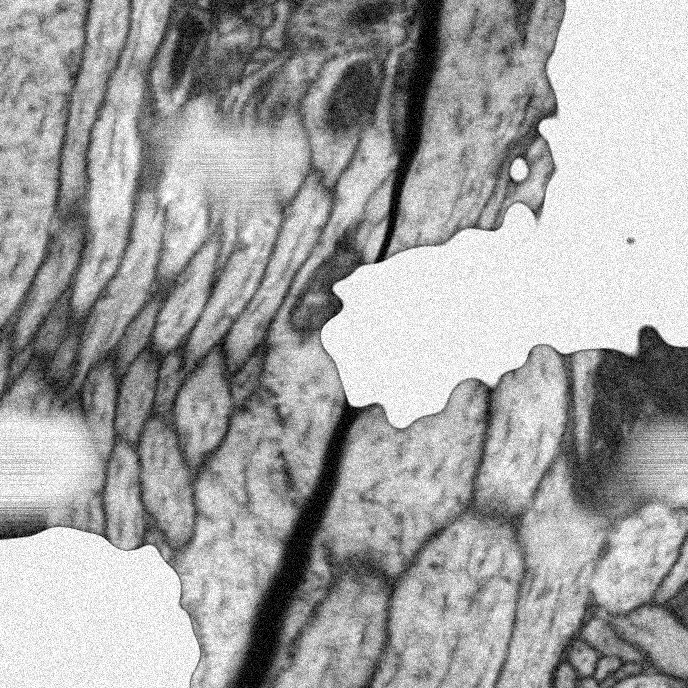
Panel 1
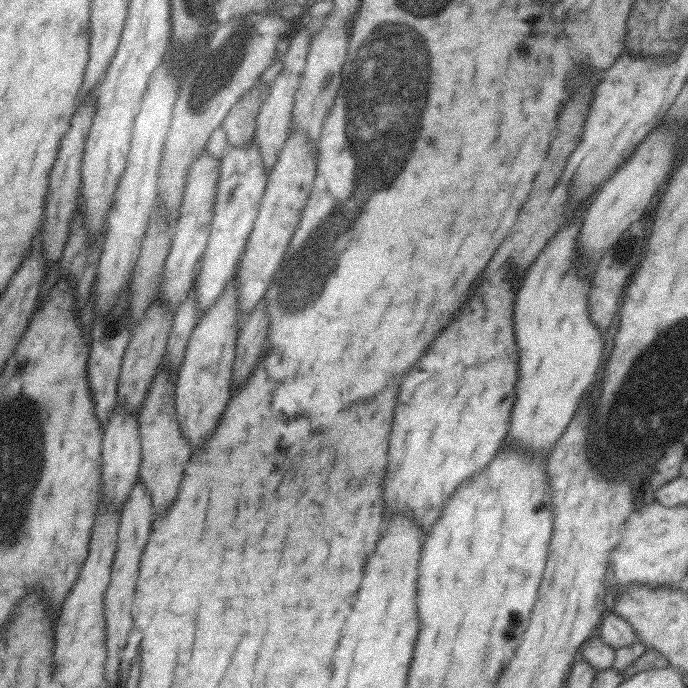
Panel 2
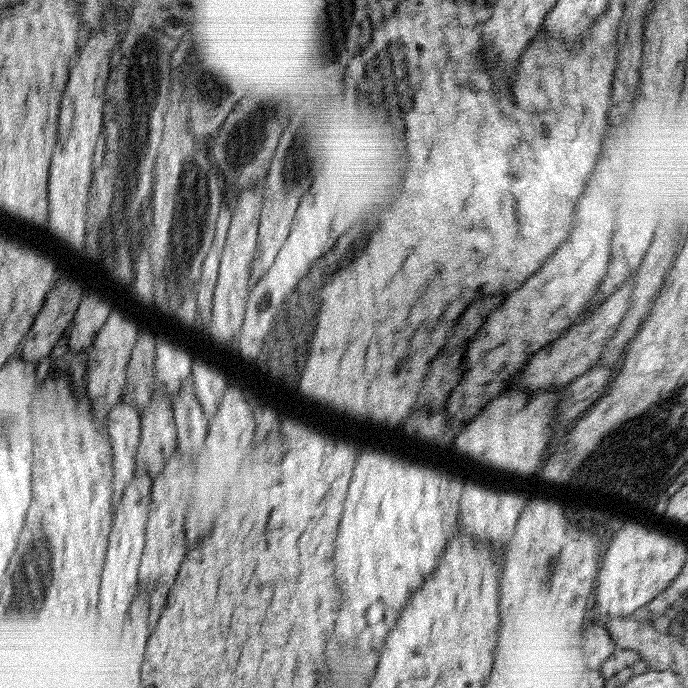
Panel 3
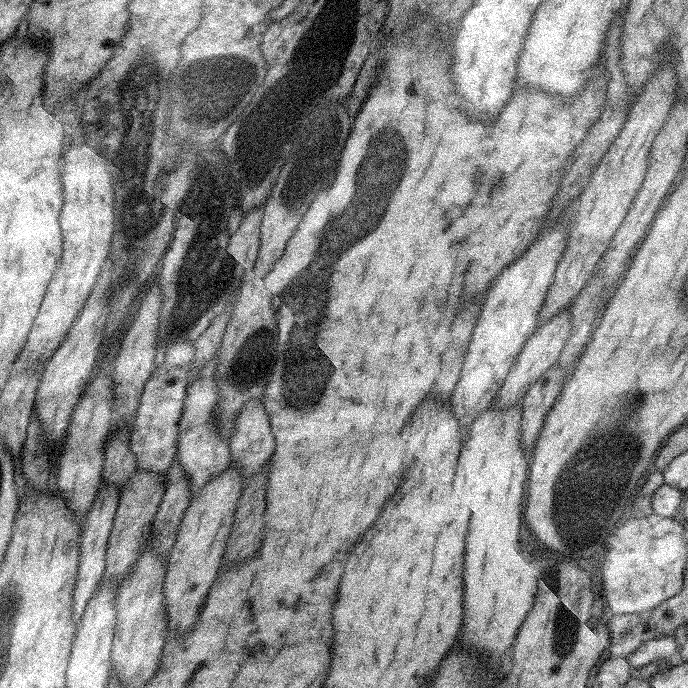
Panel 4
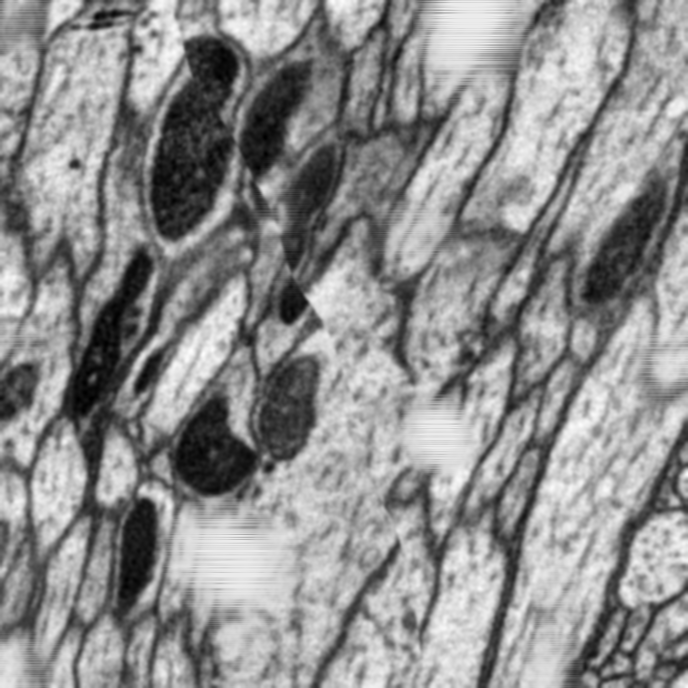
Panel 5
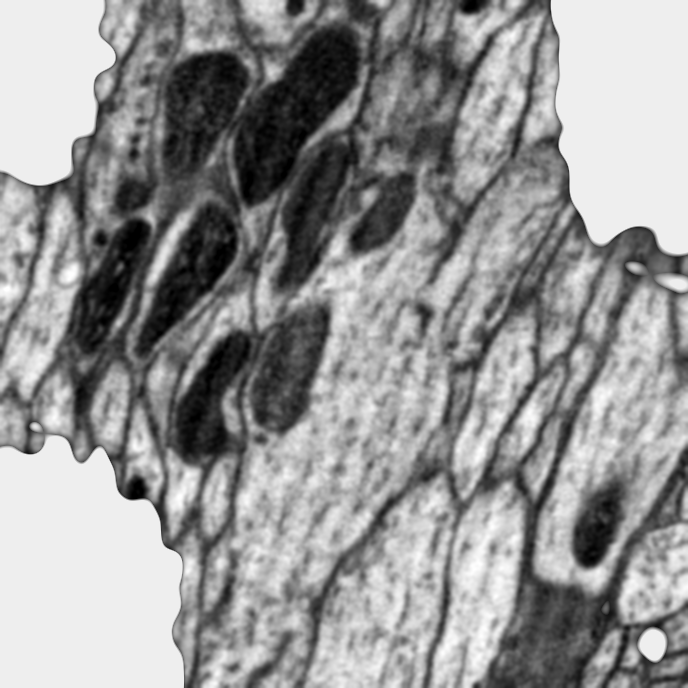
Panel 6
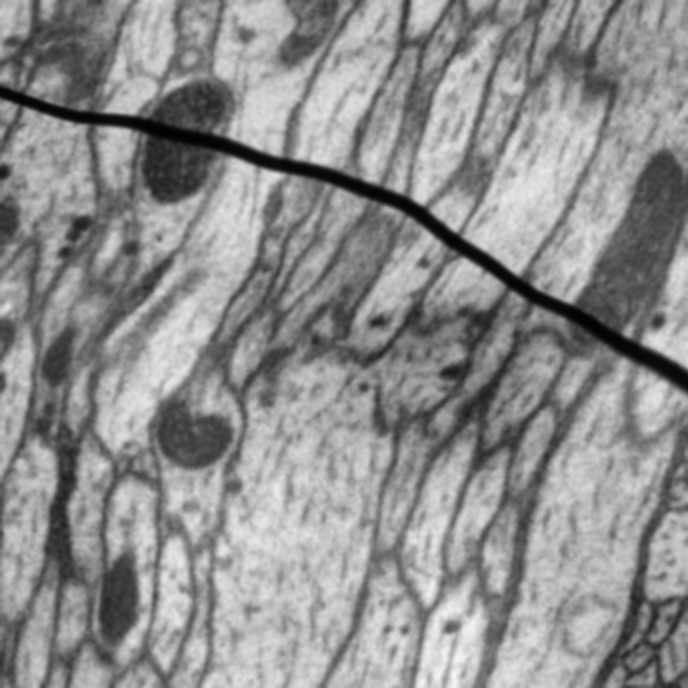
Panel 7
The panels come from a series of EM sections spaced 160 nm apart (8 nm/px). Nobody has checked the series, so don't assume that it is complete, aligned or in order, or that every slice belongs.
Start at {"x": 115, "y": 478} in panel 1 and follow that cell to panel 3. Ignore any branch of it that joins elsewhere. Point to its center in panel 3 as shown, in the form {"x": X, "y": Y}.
{"x": 120, "y": 581}

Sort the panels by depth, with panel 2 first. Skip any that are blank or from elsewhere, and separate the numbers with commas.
2, 1, 3, 4, 6, 5, 7

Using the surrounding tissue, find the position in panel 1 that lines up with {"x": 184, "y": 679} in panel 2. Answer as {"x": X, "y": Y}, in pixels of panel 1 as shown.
{"x": 221, "y": 682}

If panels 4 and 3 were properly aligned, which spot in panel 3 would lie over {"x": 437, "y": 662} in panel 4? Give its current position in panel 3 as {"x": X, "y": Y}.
{"x": 424, "y": 625}

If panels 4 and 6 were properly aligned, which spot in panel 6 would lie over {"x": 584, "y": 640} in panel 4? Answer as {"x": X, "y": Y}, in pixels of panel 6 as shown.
{"x": 565, "y": 632}

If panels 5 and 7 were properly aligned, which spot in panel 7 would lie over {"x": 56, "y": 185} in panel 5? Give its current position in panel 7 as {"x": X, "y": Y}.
{"x": 48, "y": 148}

